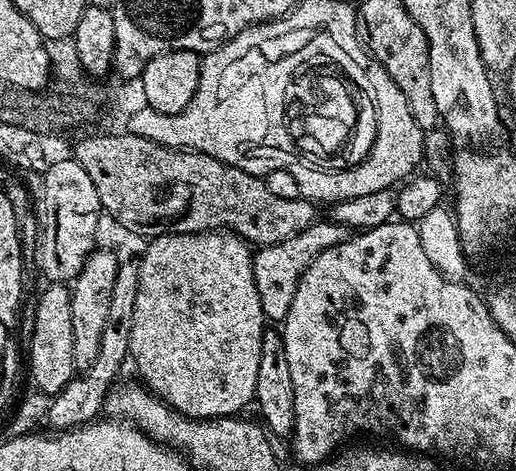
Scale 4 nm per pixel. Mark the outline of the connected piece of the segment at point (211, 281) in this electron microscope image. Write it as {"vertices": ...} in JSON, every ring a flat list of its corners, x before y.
{"vertices":[[232,232,203,234,159,234,139,258,139,296,135,296,135,325,131,328,129,352,131,362,137,365,140,381,152,390,162,402,194,420,212,420,236,415,245,405,254,401,255,380,259,376,259,352,267,329,267,319,259,304,259,288,255,288,253,254,250,243]]}

